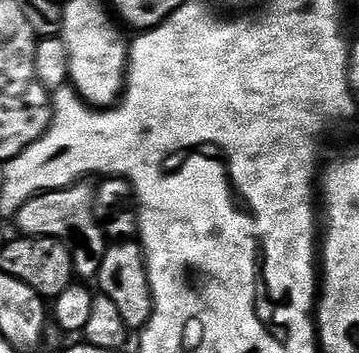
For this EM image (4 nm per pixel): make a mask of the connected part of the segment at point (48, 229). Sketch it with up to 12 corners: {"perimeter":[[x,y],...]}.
{"perimeter":[[86,182],[20,206],[21,235],[70,250],[75,277],[97,277],[108,247]]}

